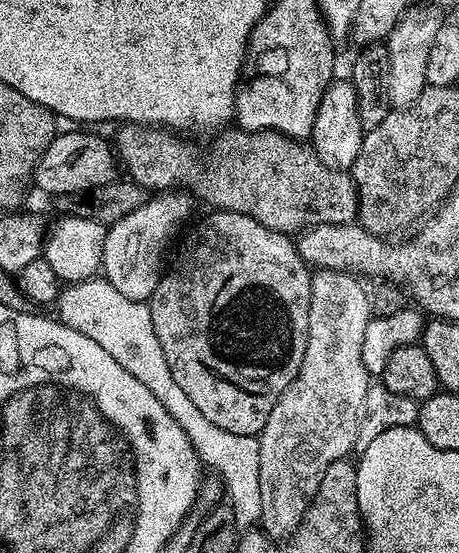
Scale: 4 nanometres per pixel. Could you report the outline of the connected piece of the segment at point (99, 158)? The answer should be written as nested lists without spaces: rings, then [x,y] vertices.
[[[58,133],[53,142],[45,149],[37,165],[35,175],[36,189],[46,190],[49,196],[79,192],[99,188],[99,184],[114,181],[119,174],[119,162],[115,150],[97,134]]]

